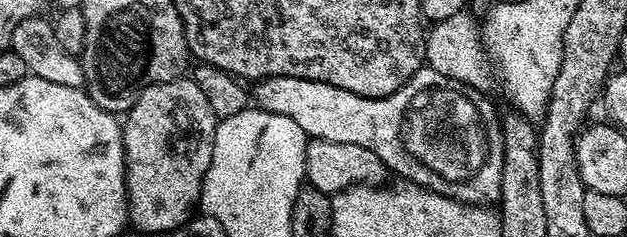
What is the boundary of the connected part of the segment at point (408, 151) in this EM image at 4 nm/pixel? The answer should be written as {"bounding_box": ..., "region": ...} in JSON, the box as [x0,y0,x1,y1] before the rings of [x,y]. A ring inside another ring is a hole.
{"bounding_box":[252,65,502,205],"region":[[[423,65],[396,93],[379,99],[360,97],[336,89],[336,85],[300,77],[268,77],[257,80],[252,87],[253,102],[255,99],[261,110],[292,117],[310,139],[364,145],[364,149],[372,149],[372,153],[406,183],[426,187],[462,203],[490,205],[502,193],[502,119],[482,94],[479,88],[456,81],[429,65]]]}

